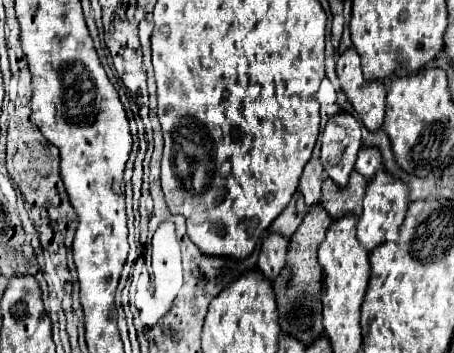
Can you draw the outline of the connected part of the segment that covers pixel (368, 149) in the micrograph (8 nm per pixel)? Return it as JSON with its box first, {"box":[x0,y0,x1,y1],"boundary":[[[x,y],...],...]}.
{"box":[355,146,383,180],"boundary":[[[363,146],[357,154],[355,170],[369,180],[381,168],[381,162],[383,162],[383,158],[381,158],[381,152],[377,146]]]}

